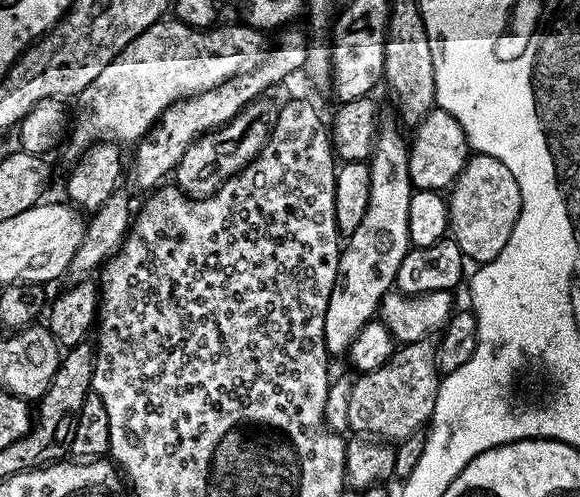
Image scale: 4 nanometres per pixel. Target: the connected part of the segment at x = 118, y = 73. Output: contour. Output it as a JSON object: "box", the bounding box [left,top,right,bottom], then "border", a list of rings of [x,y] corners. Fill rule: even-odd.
{"box":[65,19,264,155],"border":[[[160,19],[155,25],[150,25],[141,35],[137,35],[137,39],[133,39],[133,43],[124,47],[115,56],[113,63],[109,63],[109,67],[105,67],[105,71],[101,71],[101,75],[97,75],[97,79],[93,79],[93,83],[89,83],[89,87],[85,87],[85,91],[79,93],[77,98],[79,114],[73,117],[73,124],[69,129],[71,142],[67,141],[65,148],[75,153],[74,155],[79,155],[84,149],[90,149],[91,146],[101,141],[138,142],[147,137],[152,125],[176,101],[207,95],[210,89],[215,89],[218,85],[219,88],[226,86],[227,82],[239,73],[249,72],[263,61],[264,34],[260,30],[253,29],[246,23],[227,25],[224,29],[219,28],[212,27],[206,31],[190,29],[188,25],[180,21]]]}

